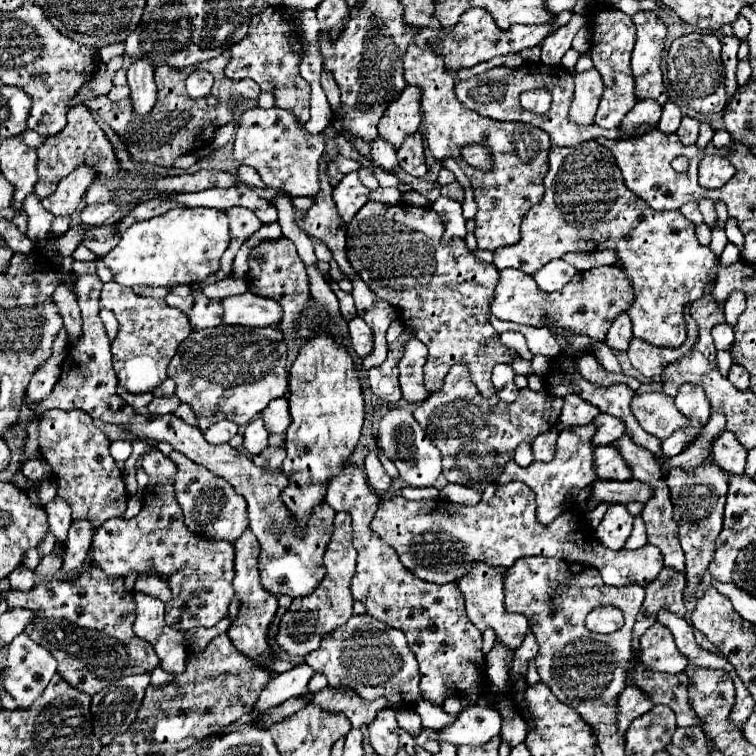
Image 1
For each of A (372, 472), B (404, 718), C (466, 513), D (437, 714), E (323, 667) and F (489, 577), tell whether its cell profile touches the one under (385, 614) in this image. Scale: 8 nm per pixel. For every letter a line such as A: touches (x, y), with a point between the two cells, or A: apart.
A: touches (368, 483)
B: apart
C: touches (397, 554)
D: touches (432, 703)
E: touches (408, 644)
F: touches (465, 609)

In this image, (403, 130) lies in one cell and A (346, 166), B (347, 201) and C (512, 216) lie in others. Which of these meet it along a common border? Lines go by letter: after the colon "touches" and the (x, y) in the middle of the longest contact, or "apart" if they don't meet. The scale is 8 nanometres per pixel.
A: apart
B: apart
C: touches (420, 101)

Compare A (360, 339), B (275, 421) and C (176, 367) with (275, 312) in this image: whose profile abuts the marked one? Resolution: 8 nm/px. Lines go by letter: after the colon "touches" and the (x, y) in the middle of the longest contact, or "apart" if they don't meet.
A: apart
B: apart
C: touches (249, 326)

